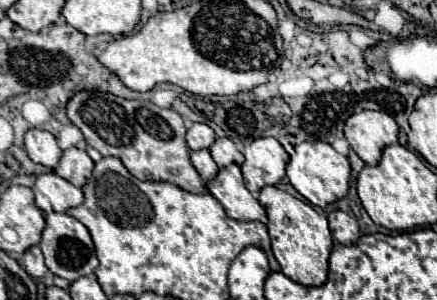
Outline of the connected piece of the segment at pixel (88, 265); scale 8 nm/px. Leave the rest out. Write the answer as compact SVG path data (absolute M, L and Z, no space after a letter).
M51 212L45 216L45 230L41 234L41 242L39 242L39 248L45 256L45 266L55 274L55 276L61 276L61 278L67 278L67 280L77 280L81 276L89 276L93 274L93 270L97 268L97 256L95 256L95 246L93 246L93 240L87 232L87 228L71 218L69 214L57 214L57 212Z

